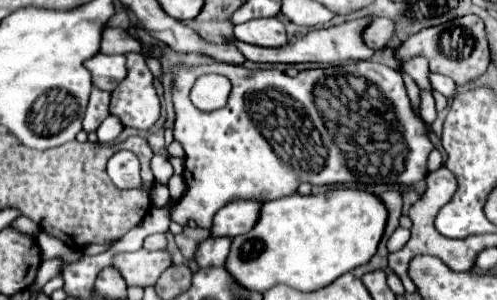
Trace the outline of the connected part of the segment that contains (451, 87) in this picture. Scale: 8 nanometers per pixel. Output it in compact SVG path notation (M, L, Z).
M431 73L429 79L431 79L431 85L433 85L435 91L443 93L445 97L453 97L453 93L455 93L455 81L453 81L451 77L445 77L445 75L433 75L433 73Z

